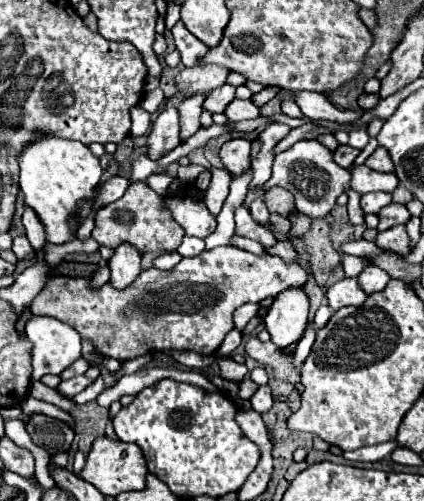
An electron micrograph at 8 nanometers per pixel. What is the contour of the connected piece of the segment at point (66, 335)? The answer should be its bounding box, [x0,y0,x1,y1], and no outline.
[26,316,82,381]

